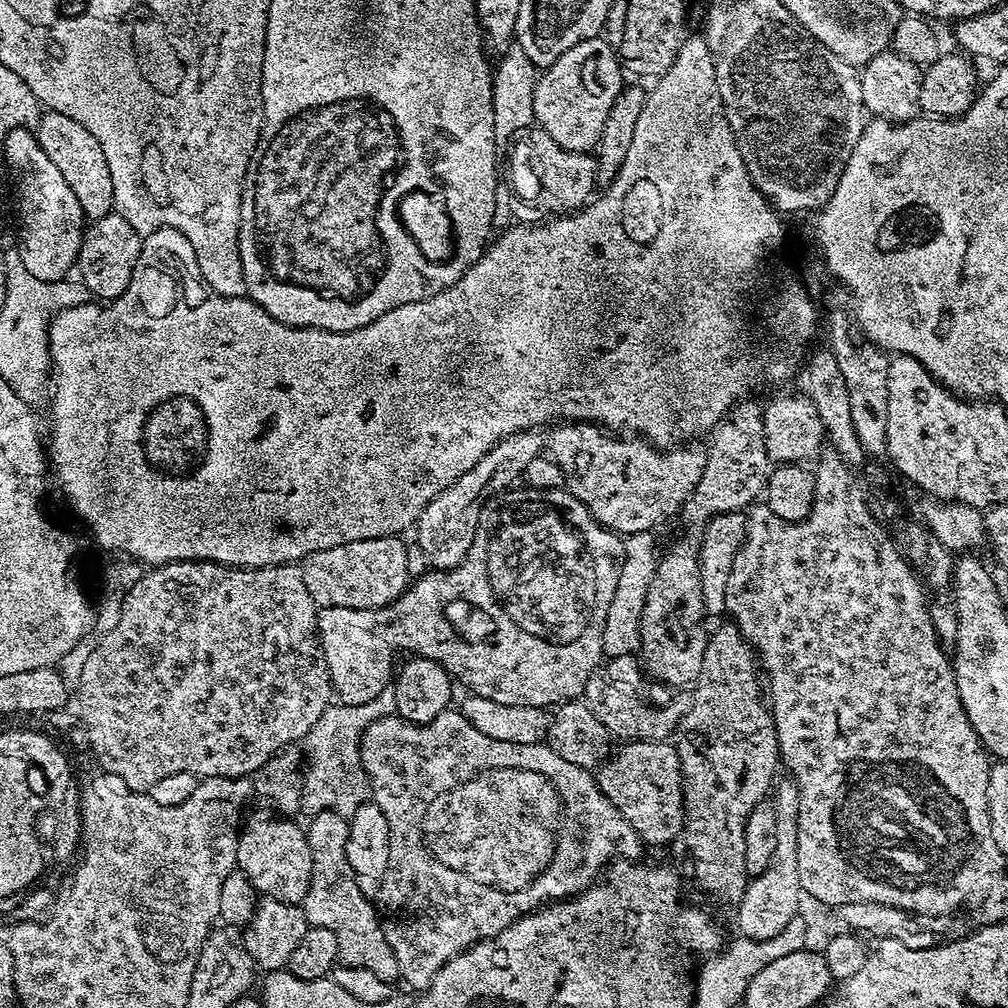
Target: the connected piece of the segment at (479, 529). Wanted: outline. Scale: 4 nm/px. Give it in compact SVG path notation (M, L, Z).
M516 486L505 490L484 501L478 514L478 526L474 530L474 542L470 550L466 550L466 558L457 568L448 571L428 570L425 576L411 581L403 594L385 608L370 610L354 610L353 608L320 608L316 614L316 633L320 635L320 649L326 658L326 666L330 670L330 682L335 699L350 707L360 707L378 698L382 690L393 683L396 664L396 652L412 652L413 657L434 660L442 665L453 681L468 687L473 696L490 698L490 702L502 702L502 706L530 706L531 708L551 709L568 701L583 697L586 682L597 671L596 668L604 656L603 622L609 609L610 600L614 595L620 564L624 558L624 543L617 533L609 528L601 528L600 523L571 496L563 487L550 490L538 490L527 486Z

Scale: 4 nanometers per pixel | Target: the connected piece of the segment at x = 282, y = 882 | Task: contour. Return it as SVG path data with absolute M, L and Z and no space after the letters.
M256 812L243 821L239 829L240 841L236 851L236 868L248 879L261 897L303 905L306 890L310 890L310 846L303 827L290 824L289 819L275 820L268 812Z

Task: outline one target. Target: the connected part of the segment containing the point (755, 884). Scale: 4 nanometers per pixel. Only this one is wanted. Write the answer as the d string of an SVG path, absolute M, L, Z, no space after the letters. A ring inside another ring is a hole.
M791 778L779 779L772 792L772 801L777 815L776 849L769 865L762 874L753 877L736 905L736 928L739 935L752 940L774 938L786 928L786 924L799 913L803 892L799 881L798 869L798 798L796 781Z

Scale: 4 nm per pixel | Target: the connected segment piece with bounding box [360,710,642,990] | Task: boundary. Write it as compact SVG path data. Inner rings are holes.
M458 710L438 714L434 722L419 726L407 724L401 716L395 714L383 716L365 730L364 737L360 740L360 764L364 768L365 776L370 778L371 799L378 806L378 810L386 814L386 826L390 826L390 866L386 866L386 874L382 878L378 893L384 937L386 942L390 942L390 950L394 950L394 958L398 958L400 980L412 988L426 990L431 986L436 972L442 970L446 962L474 947L480 940L502 934L502 930L506 930L515 920L520 920L529 912L558 900L567 900L591 888L612 861L623 858L636 862L641 859L642 841L639 834L602 794L602 790L596 785L595 775L589 769L566 762L544 742L515 744L486 738L486 734L474 730L474 726L470 726L470 722Z

